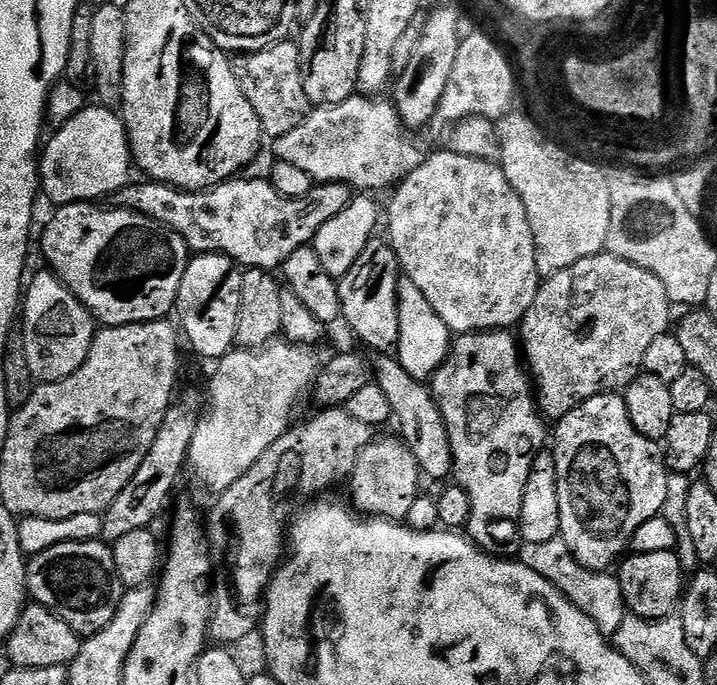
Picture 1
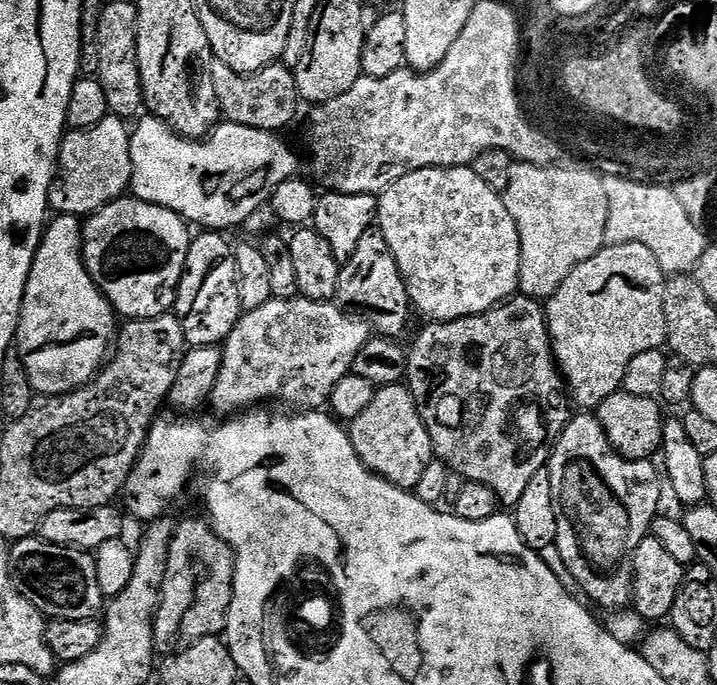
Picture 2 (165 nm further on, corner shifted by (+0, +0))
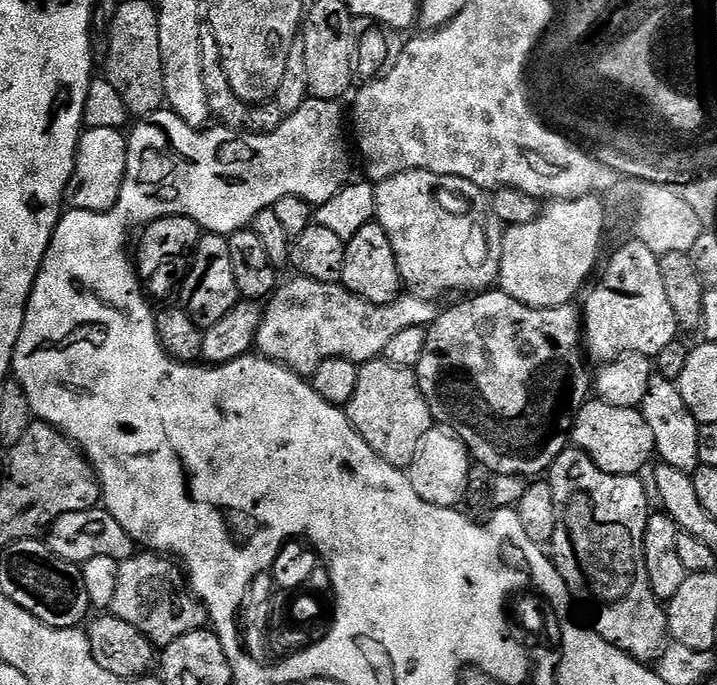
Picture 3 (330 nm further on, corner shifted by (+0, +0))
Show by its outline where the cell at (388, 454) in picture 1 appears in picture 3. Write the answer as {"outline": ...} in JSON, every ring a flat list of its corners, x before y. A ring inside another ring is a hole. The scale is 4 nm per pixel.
{"outline":[[383,358,369,360,359,365,359,369,354,398,346,406,348,420,378,458,407,470,414,462,414,454,418,454,418,442,434,427,432,411,418,386,415,371,394,366]]}

